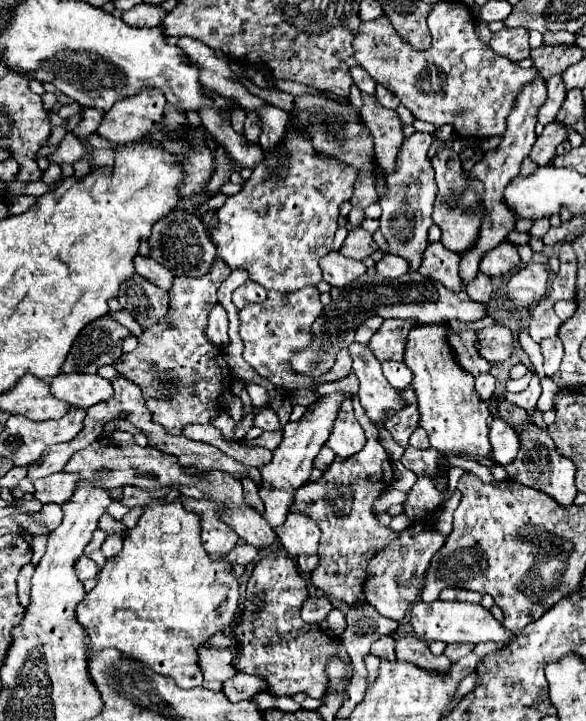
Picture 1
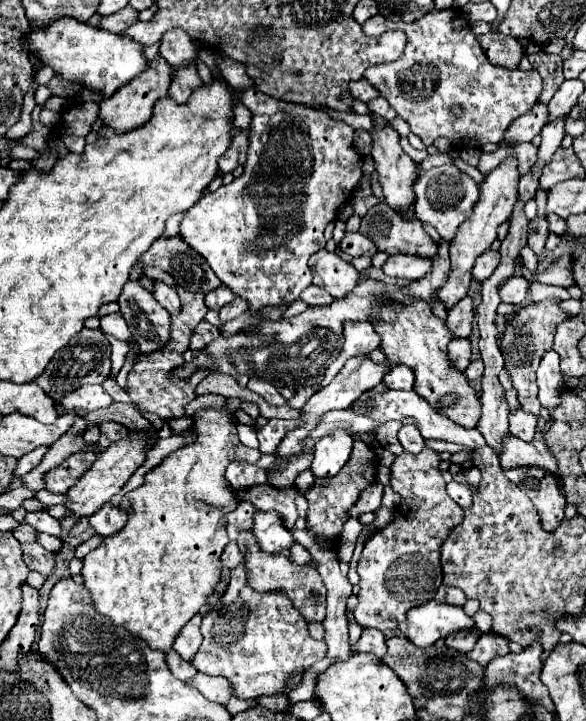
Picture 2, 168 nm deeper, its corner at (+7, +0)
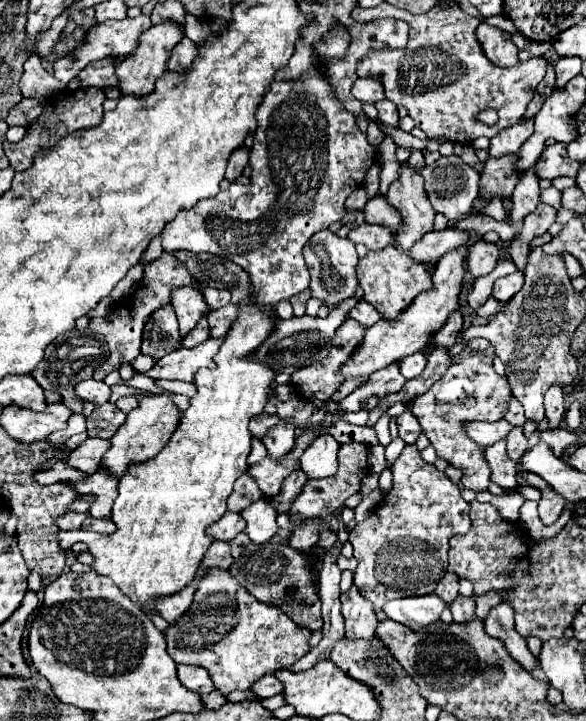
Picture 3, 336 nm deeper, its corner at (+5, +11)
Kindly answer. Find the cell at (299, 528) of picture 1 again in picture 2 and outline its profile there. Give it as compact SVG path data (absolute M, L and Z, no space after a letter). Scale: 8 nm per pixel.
M258 511L254 515L254 535L266 553L282 553L294 545L292 533L284 527L280 515L274 511Z

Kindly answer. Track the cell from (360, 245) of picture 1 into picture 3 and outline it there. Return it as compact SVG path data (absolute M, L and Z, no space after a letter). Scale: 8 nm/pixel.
M360 224L350 230L348 238L354 244L364 244L368 250L382 250L390 242L394 242L394 234L390 238L390 228L374 226L374 224Z

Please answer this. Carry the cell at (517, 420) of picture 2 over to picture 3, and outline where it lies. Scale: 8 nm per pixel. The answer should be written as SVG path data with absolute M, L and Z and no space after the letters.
M514 428L510 434L508 434L508 442L506 442L506 452L512 460L520 460L522 454L526 452L526 446L528 446L528 440L524 438L522 434L522 428Z

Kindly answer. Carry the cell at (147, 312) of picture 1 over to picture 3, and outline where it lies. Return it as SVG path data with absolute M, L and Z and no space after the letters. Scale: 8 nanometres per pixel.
M164 306L156 310L144 326L142 354L162 358L178 346L180 346L180 330L178 320L174 316L174 308Z

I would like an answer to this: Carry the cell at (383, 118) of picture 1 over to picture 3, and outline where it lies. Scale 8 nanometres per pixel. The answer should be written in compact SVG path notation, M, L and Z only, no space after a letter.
M402 164L400 178L390 186L386 200L400 212L402 228L394 234L394 242L402 250L410 250L434 224L434 208L426 196L418 170Z

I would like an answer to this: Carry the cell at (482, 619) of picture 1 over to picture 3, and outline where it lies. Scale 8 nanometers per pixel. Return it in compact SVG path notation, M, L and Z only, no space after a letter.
M426 594L426 596L390 600L388 604L384 604L382 610L390 620L400 622L410 630L420 630L440 620L440 614L444 608L446 604L436 594Z

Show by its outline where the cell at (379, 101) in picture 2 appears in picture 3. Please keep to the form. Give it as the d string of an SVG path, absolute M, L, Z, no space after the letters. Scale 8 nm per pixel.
M382 100L376 104L378 120L390 128L398 128L398 110L390 100Z

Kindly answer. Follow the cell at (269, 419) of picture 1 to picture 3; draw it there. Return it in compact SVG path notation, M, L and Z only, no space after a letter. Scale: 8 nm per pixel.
M282 420L264 436L262 442L268 450L268 456L272 460L280 460L280 456L286 456L286 452L294 448L294 426L290 420Z

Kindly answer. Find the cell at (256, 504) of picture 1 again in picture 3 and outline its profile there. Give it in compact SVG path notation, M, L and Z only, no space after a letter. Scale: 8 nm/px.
M226 512L222 516L222 520L210 524L208 532L214 540L222 540L222 542L230 542L232 538L236 538L236 534L240 534L246 528L246 522L242 520L242 516L238 512Z

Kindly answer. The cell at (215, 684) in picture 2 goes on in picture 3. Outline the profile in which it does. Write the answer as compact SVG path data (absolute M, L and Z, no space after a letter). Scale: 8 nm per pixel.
M180 664L178 666L178 680L184 684L184 688L194 690L198 694L206 694L206 692L214 690L214 684L212 684L208 672L204 668L198 668L198 666Z

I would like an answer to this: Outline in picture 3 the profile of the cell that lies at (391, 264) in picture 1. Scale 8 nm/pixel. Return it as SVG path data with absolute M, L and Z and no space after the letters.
M444 228L440 232L428 232L414 248L410 250L410 256L418 262L436 262L440 256L444 256L450 250L462 248L470 242L470 234L462 232L458 228Z

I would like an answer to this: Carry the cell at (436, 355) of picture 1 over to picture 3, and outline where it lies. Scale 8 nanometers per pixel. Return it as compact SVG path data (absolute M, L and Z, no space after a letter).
M394 244L378 252L368 252L364 258L360 258L356 272L364 290L364 300L368 300L382 314L382 318L388 320L394 320L402 310L406 310L420 292L432 288L428 266L414 260L412 256L408 256L408 252Z

